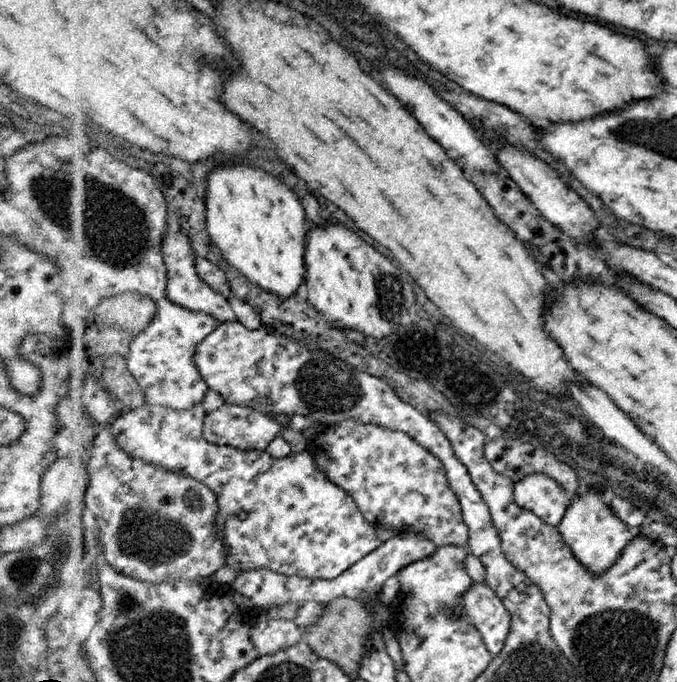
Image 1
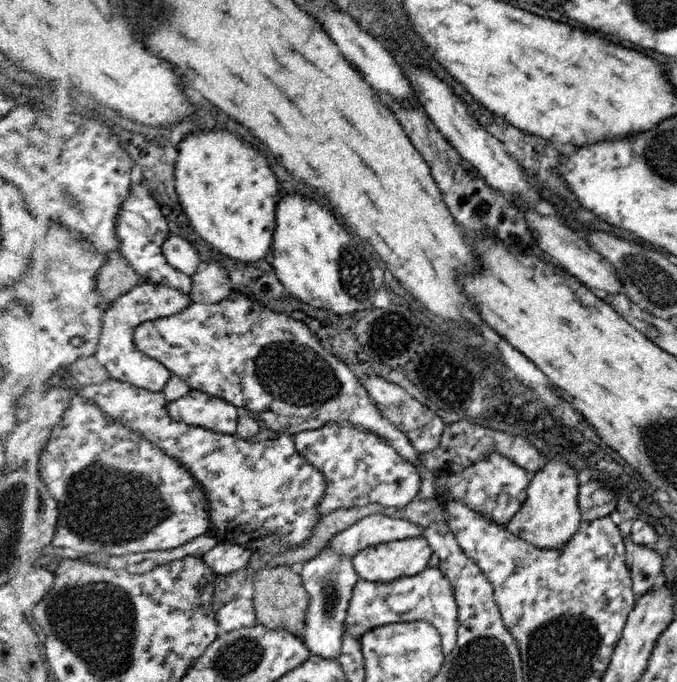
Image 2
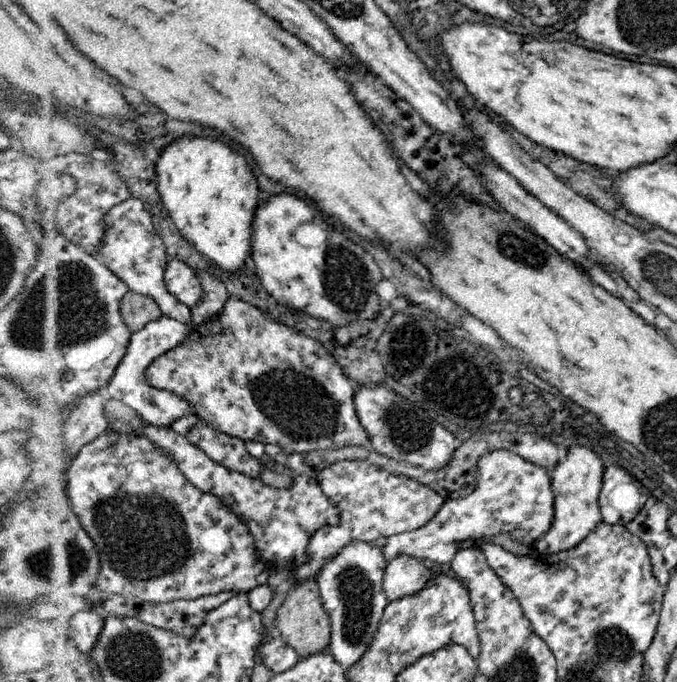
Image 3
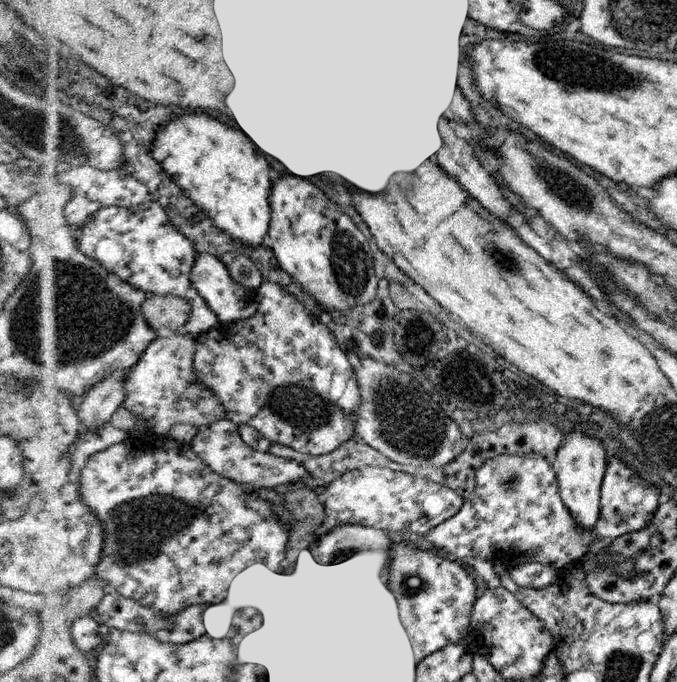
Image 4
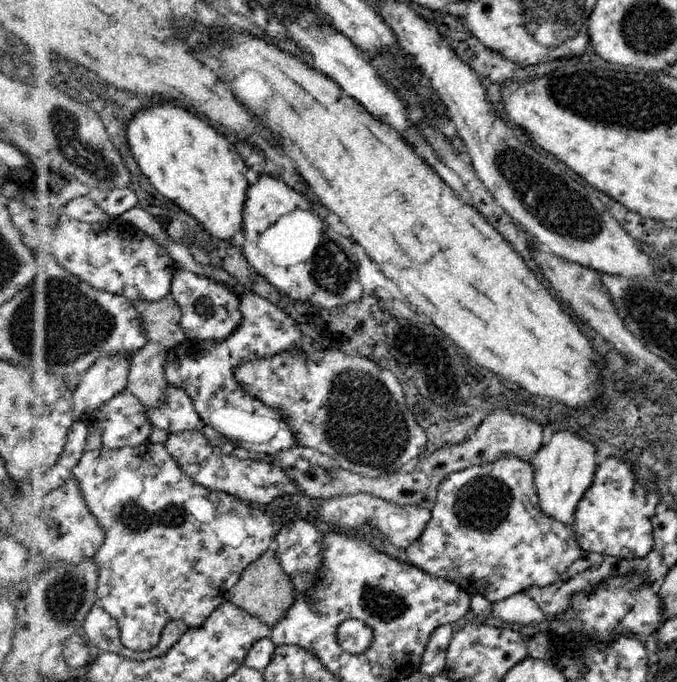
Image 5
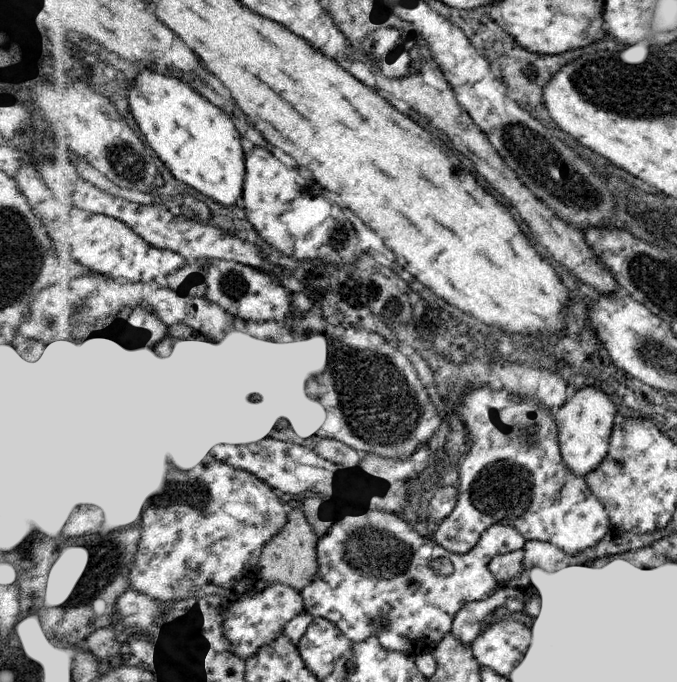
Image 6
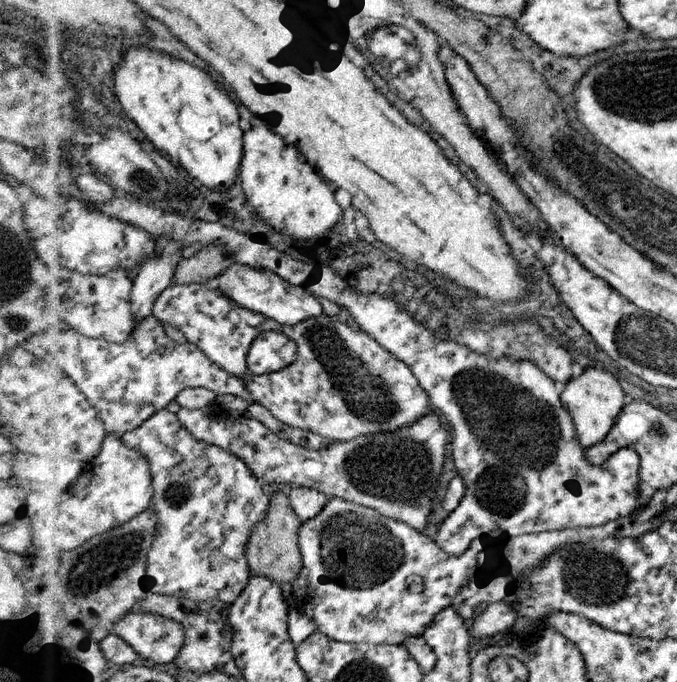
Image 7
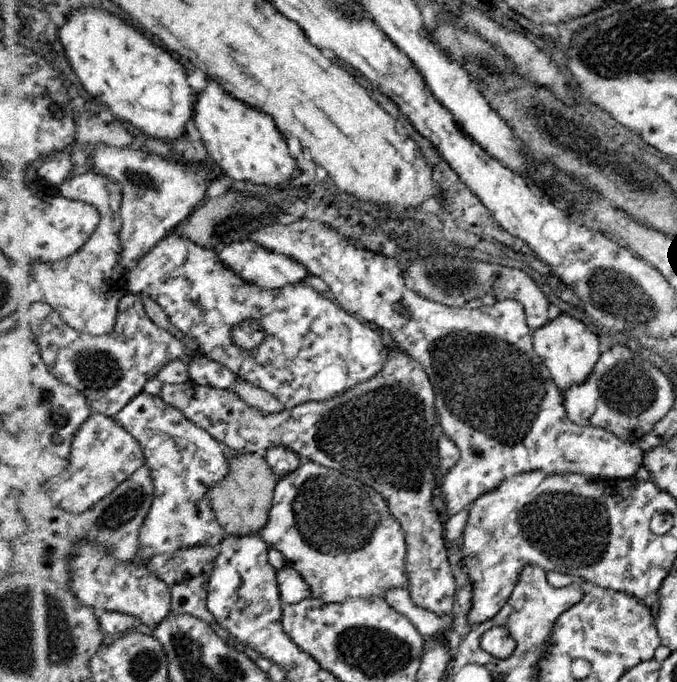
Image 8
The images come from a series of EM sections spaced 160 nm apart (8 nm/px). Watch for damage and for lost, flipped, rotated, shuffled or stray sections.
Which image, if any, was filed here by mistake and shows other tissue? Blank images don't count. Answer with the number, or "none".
none

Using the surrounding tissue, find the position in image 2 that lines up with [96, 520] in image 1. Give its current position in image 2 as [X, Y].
[50, 494]

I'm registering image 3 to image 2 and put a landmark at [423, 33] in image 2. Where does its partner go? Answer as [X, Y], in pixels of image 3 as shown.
[422, 51]

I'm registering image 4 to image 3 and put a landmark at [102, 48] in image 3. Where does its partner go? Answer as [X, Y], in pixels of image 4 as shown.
[104, 51]

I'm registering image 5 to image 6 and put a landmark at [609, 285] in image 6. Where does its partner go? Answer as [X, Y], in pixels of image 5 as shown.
[591, 310]

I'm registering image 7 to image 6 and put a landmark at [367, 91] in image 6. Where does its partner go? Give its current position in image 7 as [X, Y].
[373, 87]

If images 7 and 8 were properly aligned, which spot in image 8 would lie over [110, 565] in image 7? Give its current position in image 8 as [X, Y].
[94, 544]

